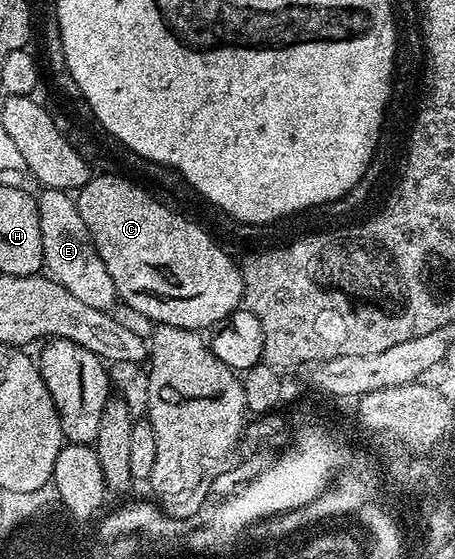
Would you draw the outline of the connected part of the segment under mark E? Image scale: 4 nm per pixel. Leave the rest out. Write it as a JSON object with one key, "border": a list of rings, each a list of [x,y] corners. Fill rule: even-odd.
{"border":[[[43,189],[37,197],[40,216],[40,234],[43,269],[47,275],[64,286],[81,303],[100,310],[109,311],[115,305],[118,293],[100,260],[98,249],[90,235],[90,229],[80,216],[75,199],[67,192],[56,189]]]}

